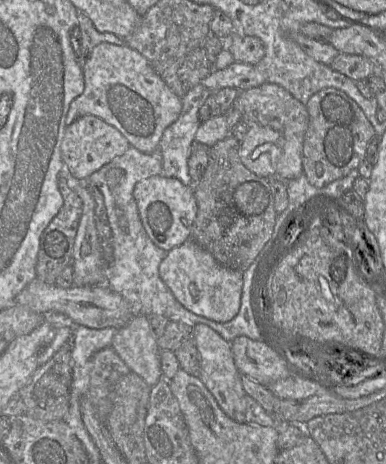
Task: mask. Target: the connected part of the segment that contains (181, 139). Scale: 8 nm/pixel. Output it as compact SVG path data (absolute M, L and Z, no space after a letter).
M202 84L189 88L182 98L182 110L178 119L164 130L159 143L163 157L160 176L177 178L193 190L195 184L189 174L188 160L195 134L201 124L199 110L212 94Z

